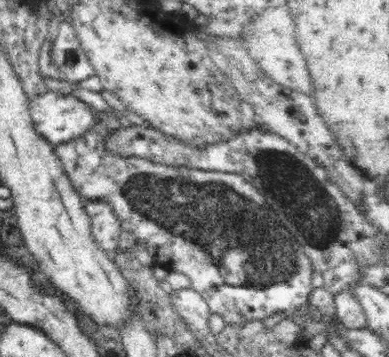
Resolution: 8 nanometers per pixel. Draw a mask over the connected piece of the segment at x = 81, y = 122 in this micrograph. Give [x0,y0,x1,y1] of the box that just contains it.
[29,91,97,146]

